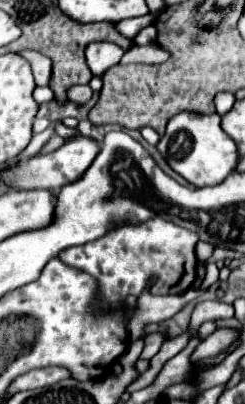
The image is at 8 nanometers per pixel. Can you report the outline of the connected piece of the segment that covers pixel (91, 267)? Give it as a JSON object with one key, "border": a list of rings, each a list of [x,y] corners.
{"border":[[[149,219],[145,223],[127,223],[117,229],[107,231],[101,239],[79,247],[67,247],[59,253],[59,259],[71,267],[79,267],[89,275],[95,275],[103,299],[103,307],[123,307],[127,295],[141,295],[149,279],[155,277],[157,283],[149,287],[155,295],[169,295],[171,289],[183,279],[183,291],[187,291],[195,281],[195,243],[199,235],[195,231],[183,229],[165,219]]]}

